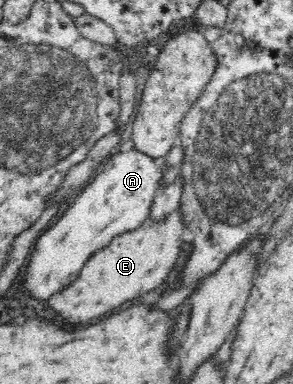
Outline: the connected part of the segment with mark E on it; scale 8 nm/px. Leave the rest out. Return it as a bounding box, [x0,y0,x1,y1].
[48,211,192,325]

